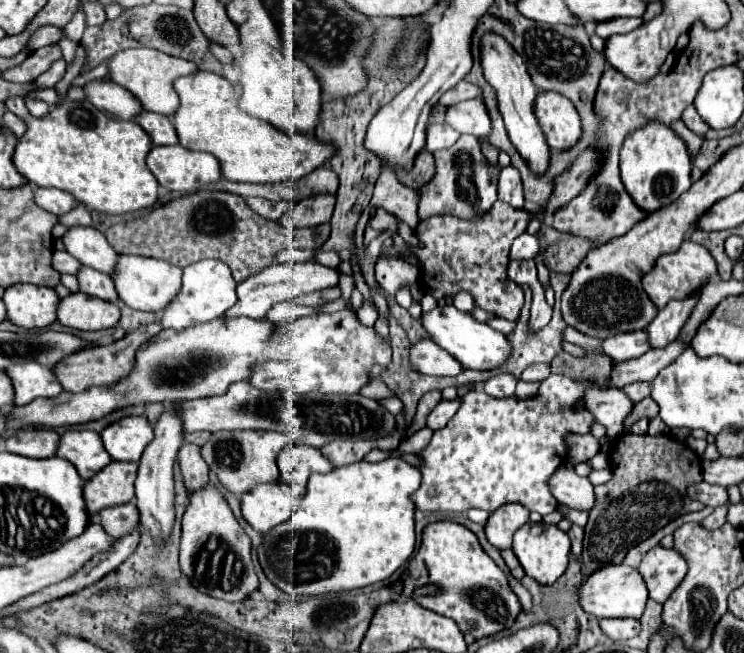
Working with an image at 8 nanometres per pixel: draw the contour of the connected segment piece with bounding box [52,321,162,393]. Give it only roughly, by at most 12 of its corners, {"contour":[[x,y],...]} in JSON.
{"contour":[[160,321],[104,347],[80,349],[52,371],[62,389],[108,387],[130,373]]}

